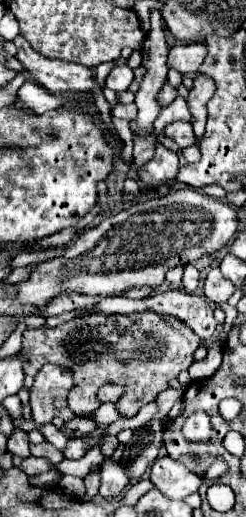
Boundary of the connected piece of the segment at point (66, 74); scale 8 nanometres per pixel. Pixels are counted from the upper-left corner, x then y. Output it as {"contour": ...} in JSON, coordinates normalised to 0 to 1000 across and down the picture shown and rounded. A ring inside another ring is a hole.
{"contour":[[[81,68],[65,72],[65,91],[65,114],[130,145],[130,153],[203,180],[236,184],[260,176],[374,176],[390,184],[390,203],[415,230],[439,238],[439,250],[455,250],[447,207],[415,184],[415,172],[382,161],[382,133],[333,130],[317,122],[268,122],[244,114],[187,114],[146,103],[122,83]]]}

